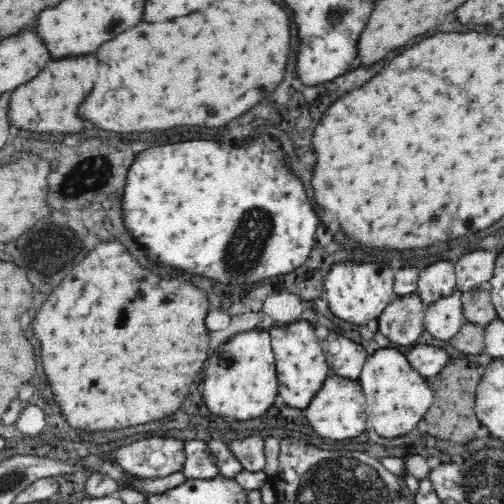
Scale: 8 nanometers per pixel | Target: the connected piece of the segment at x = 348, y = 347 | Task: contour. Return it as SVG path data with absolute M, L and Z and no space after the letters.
M330 332L321 340L322 350L331 372L344 378L358 380L364 366L367 352L364 346L356 344L336 332Z

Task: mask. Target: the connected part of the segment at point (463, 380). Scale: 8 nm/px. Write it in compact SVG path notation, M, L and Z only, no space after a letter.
M463 355L452 357L436 376L427 379L429 387L434 388L434 400L424 414L428 426L425 435L441 438L442 442L456 442L456 444L466 444L474 438L476 430L480 428L480 420L474 414L474 394L485 367L472 363Z

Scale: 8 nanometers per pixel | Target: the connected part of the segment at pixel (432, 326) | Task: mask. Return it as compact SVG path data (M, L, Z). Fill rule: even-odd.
M454 288L450 292L450 296L444 296L444 298L425 306L425 330L432 334L434 338L449 341L452 336L460 331L462 324L466 321L463 315L461 293L457 288Z

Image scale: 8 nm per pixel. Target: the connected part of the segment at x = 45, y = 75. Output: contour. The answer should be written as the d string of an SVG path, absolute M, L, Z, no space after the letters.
M94 54L50 62L34 80L21 84L20 88L11 92L7 112L10 124L14 124L19 129L48 132L48 134L50 132L60 132L60 134L78 132L84 122L84 118L78 116L78 104L90 94L94 86L94 78L98 76L96 66L98 66L98 58Z

